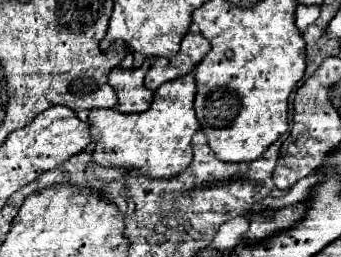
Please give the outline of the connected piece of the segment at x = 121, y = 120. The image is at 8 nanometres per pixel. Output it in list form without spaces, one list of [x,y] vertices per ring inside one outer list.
[[[189,72],[161,84],[149,110],[141,114],[121,114],[115,108],[89,110],[91,134],[95,138],[95,160],[99,160],[99,164],[127,164],[127,168],[155,178],[181,174],[193,160],[191,138],[199,130],[193,110],[195,92],[195,78]]]

